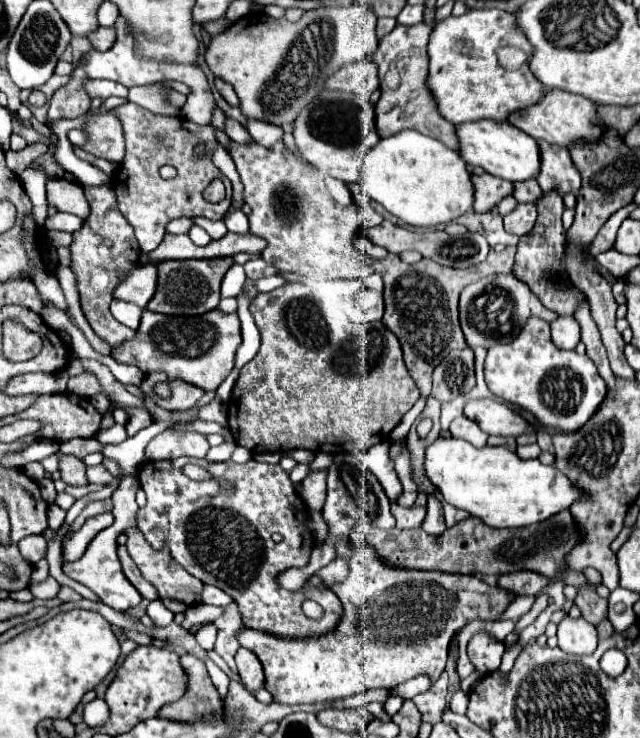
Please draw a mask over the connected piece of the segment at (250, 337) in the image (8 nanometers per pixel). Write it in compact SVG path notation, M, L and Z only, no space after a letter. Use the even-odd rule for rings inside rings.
M241 292L237 296L237 302L237 314L241 322L242 342L236 351L234 367L241 369L257 354L260 348L261 337L254 318L249 311L248 298Z

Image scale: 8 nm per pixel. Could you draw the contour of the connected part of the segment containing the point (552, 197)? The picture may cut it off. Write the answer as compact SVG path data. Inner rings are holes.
M550 192L546 194L542 200L536 202L538 206L538 220L536 226L532 228L530 234L522 236L518 242L518 252L516 252L516 264L514 264L514 276L522 282L526 282L532 292L540 298L540 302L550 308L556 310L560 316L574 316L576 306L584 300L584 294L574 286L570 292L564 288L558 288L552 284L552 280L556 280L556 274L564 274L568 276L562 258L564 258L564 244L566 244L566 232L562 228L562 212L564 212L564 204L562 204L562 196L558 192Z

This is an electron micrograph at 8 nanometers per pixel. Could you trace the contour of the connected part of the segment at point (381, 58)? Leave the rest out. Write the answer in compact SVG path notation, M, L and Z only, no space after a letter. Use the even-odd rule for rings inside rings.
M414 24L414 26L396 26L390 34L386 34L380 44L378 50L374 54L374 60L378 64L380 70L380 100L376 104L376 130L380 134L380 138L388 138L400 130L416 130L424 136L436 138L442 144L446 144L452 150L460 150L458 138L456 138L456 126L452 122L448 122L446 118L440 118L436 100L432 98L432 92L426 86L428 80L428 38L432 34L432 24ZM390 64L396 64L396 68L400 70L400 86L396 90L388 88L388 84L384 82L384 76L390 68Z

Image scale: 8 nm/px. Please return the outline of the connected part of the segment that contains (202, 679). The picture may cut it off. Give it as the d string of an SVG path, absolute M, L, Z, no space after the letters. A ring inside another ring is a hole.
M184 654L180 658L180 664L188 676L186 694L168 706L162 706L156 716L176 722L208 720L212 716L218 716L224 710L224 700L212 684L204 662L192 654Z

